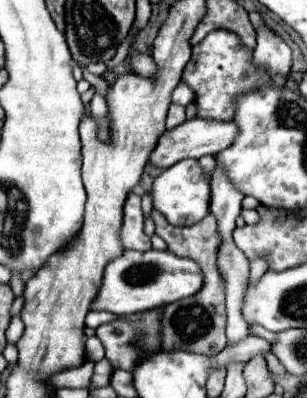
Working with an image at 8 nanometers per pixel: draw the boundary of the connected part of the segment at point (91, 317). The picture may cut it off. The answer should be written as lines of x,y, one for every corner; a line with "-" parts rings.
91,311
91,313
85,317
85,325
87,325
87,327
93,327
93,329
97,329
99,325
103,325
103,323
109,323
109,321
113,321
113,319
117,319
117,315
111,315
111,313
105,313
105,311
101,311
101,313
97,313
97,311

